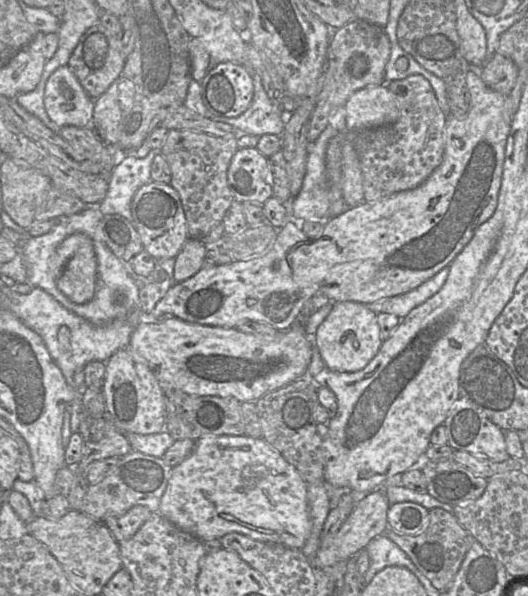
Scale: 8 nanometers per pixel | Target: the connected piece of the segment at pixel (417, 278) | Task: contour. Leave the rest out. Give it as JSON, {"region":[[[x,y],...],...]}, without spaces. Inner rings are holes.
{"region":[[[467,67],[465,79],[471,98],[469,109],[464,115],[447,117],[444,128],[444,153],[442,162],[421,185],[414,189],[392,194],[376,202],[363,202],[356,207],[349,208],[341,215],[325,221],[323,233],[318,239],[309,238],[294,221],[289,220],[284,227],[277,229],[277,238],[267,252],[248,260],[232,261],[231,263],[220,265],[204,265],[192,277],[173,284],[156,304],[155,309],[149,314],[171,313],[175,317],[187,322],[228,328],[235,328],[248,321],[257,321],[269,324],[278,331],[288,330],[301,320],[301,311],[305,302],[316,294],[325,295],[331,302],[355,301],[361,304],[371,304],[383,298],[407,293],[433,277],[444,267],[449,266],[470,242],[475,230],[487,221],[496,210],[502,181],[506,143],[511,129],[511,122],[506,122],[503,118],[503,106],[506,96],[489,88],[483,82],[479,75],[481,67]]]}

